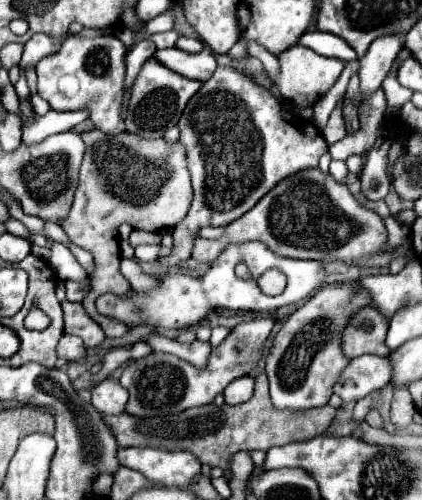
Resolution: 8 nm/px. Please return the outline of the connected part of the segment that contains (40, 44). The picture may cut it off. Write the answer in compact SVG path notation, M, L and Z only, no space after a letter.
M35 34L25 44L25 50L23 50L19 63L20 78L19 84L17 84L17 96L19 98L27 98L29 96L29 88L25 84L25 69L27 67L35 67L43 56L49 56L49 54L53 54L53 42L51 42L51 38L47 34Z

